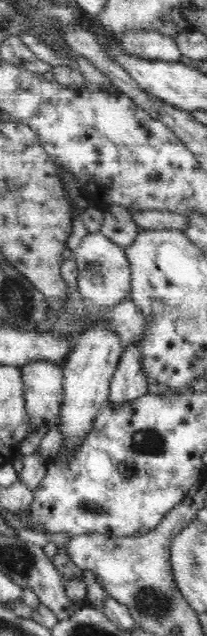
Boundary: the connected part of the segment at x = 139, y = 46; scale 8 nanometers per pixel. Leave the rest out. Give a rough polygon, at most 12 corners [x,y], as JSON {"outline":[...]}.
{"outline":[[155,30],[127,34],[120,44],[144,60],[181,61],[176,40]]}

